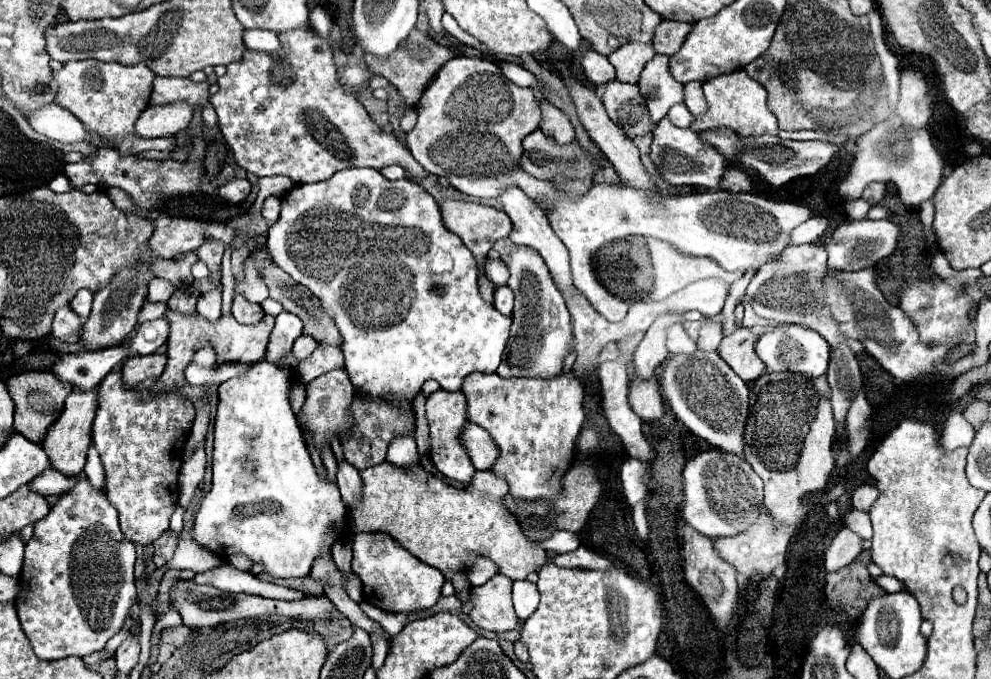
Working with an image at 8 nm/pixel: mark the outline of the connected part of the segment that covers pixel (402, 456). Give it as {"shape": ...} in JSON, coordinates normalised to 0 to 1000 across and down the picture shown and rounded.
{"shape":[[[400,644],[398,652],[392,658],[392,682],[412,691],[422,682],[422,661],[418,644]]]}

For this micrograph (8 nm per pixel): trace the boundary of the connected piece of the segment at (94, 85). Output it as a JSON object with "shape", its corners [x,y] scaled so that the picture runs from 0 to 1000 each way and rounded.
{"shape":[[[95,87],[71,90],[61,105],[54,105],[54,116],[61,125],[57,152],[75,166],[91,196],[99,196],[101,202],[109,205],[109,211],[113,211],[113,216],[123,228],[143,225],[151,219],[172,225],[178,216],[176,202],[141,205],[135,199],[135,181],[141,172],[141,163],[149,158],[155,113],[157,110],[145,93],[127,99],[121,93],[105,93]]]}

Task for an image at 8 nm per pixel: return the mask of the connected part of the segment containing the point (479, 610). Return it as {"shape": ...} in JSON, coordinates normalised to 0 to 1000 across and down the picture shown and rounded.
{"shape":[[[501,847],[494,859],[476,865],[476,900],[474,912],[480,923],[490,929],[517,929],[523,923],[523,909],[517,891],[517,856],[509,847]]]}

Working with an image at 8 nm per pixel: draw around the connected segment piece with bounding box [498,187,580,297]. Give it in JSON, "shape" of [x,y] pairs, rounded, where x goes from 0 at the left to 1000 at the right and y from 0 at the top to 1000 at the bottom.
{"shape":[[[513,275],[507,281],[507,287],[503,290],[503,296],[507,299],[507,308],[515,317],[517,328],[519,328],[519,340],[515,343],[515,352],[517,358],[521,361],[533,361],[533,364],[539,364],[551,384],[555,402],[559,405],[559,417],[565,423],[565,429],[571,434],[571,437],[577,437],[577,434],[585,434],[585,429],[579,423],[579,414],[577,414],[577,399],[575,399],[575,376],[569,364],[569,358],[561,349],[561,343],[557,340],[555,328],[553,328],[553,320],[549,317],[549,311],[543,308],[543,302],[523,275]]]}

